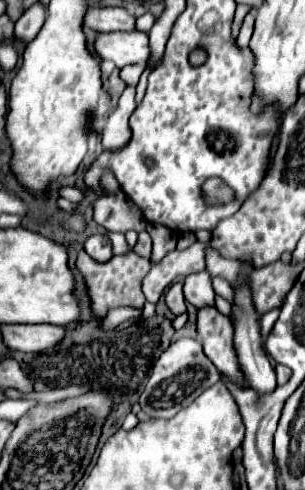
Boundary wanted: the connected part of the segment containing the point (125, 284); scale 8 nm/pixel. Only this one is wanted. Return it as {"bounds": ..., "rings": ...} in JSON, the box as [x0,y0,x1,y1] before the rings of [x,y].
{"bounds":[76,250,150,316],"rings":[[[82,250],[78,254],[76,266],[84,274],[96,316],[106,316],[108,310],[118,308],[118,306],[136,306],[136,308],[144,306],[146,298],[142,296],[142,278],[146,276],[146,272],[150,272],[150,262],[142,256],[138,256],[134,250],[130,250],[122,256],[112,256],[108,262],[102,262],[102,264],[92,260],[90,256],[86,256],[86,252]]]}

